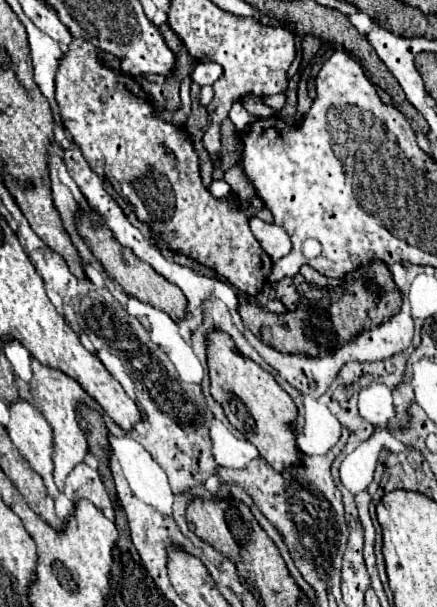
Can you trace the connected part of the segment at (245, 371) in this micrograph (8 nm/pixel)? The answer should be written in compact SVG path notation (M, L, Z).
M214 328L206 334L206 354L208 354L208 374L210 392L214 400L224 408L230 424L242 432L260 452L260 456L278 472L282 472L288 462L296 462L298 448L290 432L290 422L296 418L296 404L288 392L274 380L274 376L262 370L254 360L236 350L234 340Z

